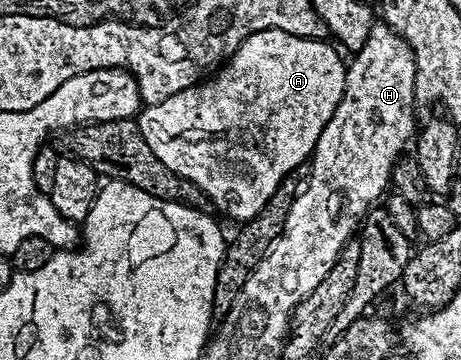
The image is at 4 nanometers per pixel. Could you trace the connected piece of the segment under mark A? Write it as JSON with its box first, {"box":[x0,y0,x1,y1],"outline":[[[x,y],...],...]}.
{"box":[136,28,347,220],"outline":[[[274,28],[256,32],[233,51],[214,80],[202,79],[163,102],[142,107],[136,117],[137,125],[159,162],[195,182],[231,219],[250,220],[263,210],[267,198],[275,194],[287,173],[302,167],[312,157],[323,126],[342,107],[347,64],[341,61],[340,54],[325,40],[309,40]]]}

